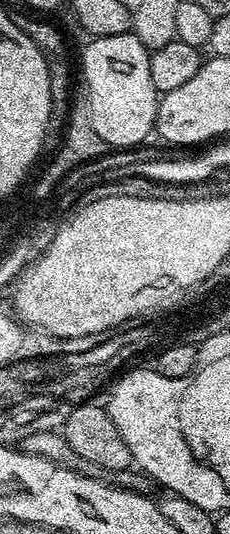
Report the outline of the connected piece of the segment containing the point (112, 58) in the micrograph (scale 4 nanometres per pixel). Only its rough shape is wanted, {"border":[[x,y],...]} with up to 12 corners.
{"border":[[134,34],[82,51],[92,129],[110,149],[158,121],[150,51]]}

